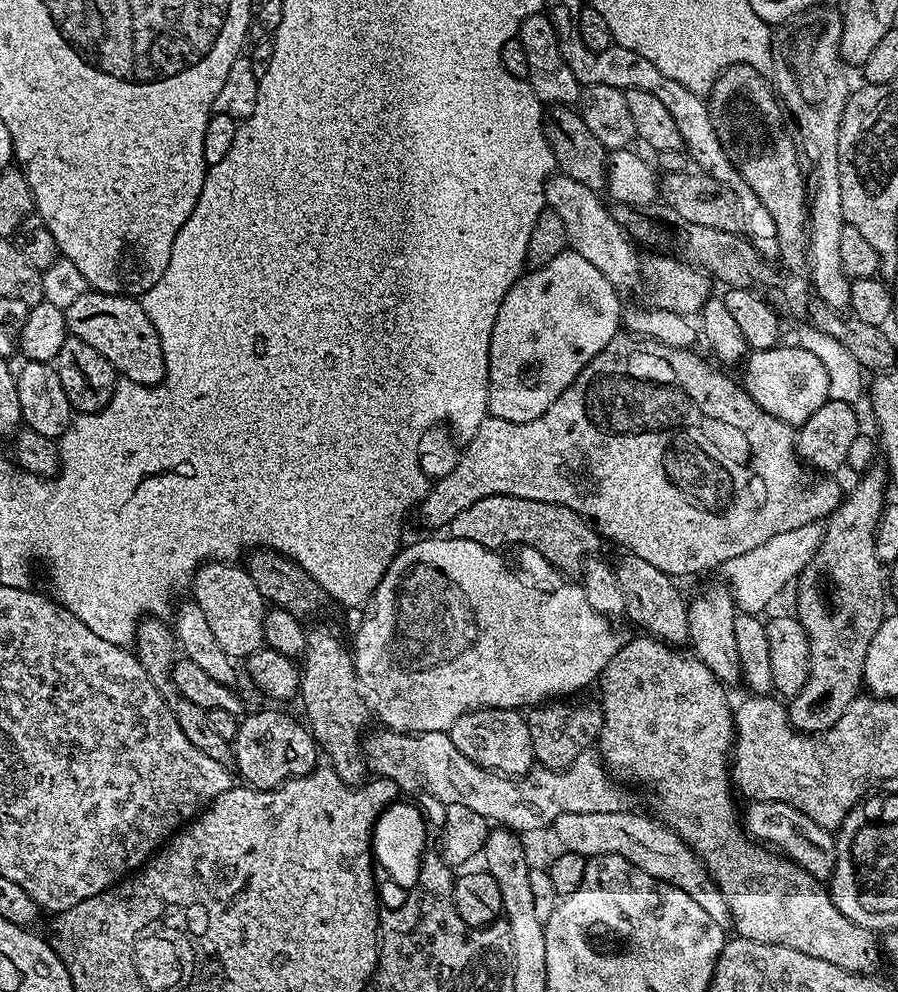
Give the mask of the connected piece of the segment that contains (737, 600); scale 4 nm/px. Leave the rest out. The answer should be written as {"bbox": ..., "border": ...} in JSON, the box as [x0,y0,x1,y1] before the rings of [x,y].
{"bbox":[723,522,825,614],"border":[[[817,522],[798,526],[798,530],[786,530],[786,534],[774,534],[774,538],[762,542],[762,546],[754,546],[754,550],[746,550],[746,554],[738,554],[738,558],[730,558],[730,562],[723,564],[723,579],[732,591],[732,599],[737,609],[744,614],[763,613],[763,608],[788,583],[789,587],[810,562],[810,558],[814,558],[824,537],[824,529],[825,525]]]}

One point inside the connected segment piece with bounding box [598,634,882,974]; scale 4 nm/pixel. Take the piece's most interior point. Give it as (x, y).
(667, 722)

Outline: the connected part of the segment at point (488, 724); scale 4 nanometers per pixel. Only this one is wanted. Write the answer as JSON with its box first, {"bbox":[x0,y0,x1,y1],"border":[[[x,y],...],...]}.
{"bbox":[448,708,533,778],"border":[[[475,708],[462,714],[454,726],[448,728],[448,737],[474,763],[490,768],[505,776],[519,778],[533,767],[530,726],[527,719],[515,708]]]}

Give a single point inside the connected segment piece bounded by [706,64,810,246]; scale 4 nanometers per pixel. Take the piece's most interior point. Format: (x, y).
(745, 109)

